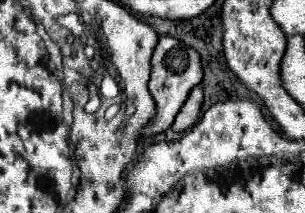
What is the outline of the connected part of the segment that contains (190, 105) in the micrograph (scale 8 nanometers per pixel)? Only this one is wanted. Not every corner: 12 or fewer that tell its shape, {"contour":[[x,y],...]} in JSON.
{"contour":[[202,88],[190,90],[172,130],[186,132],[194,126],[202,106]]}

